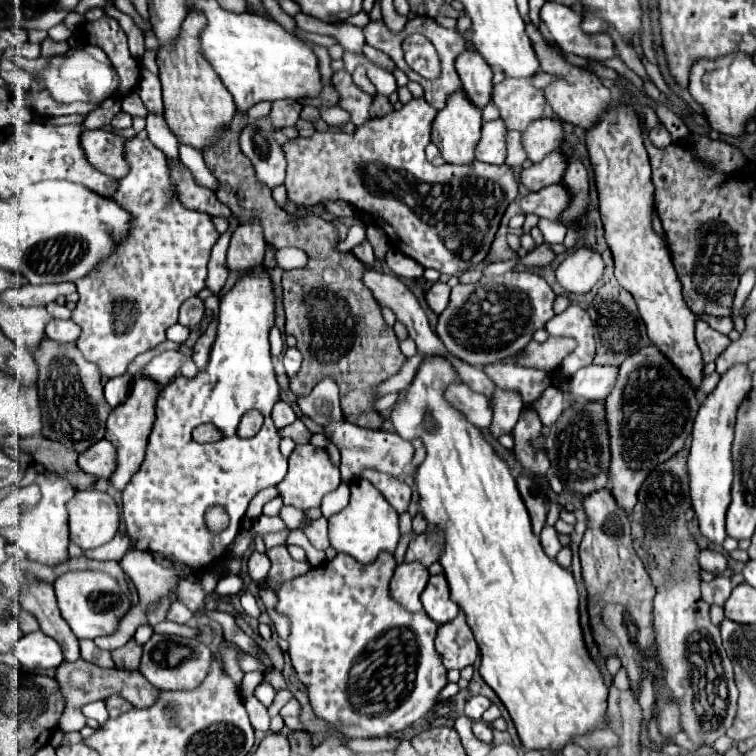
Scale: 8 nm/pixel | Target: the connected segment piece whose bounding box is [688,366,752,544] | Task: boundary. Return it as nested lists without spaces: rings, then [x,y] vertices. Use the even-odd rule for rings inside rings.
[[[746,366],[730,368],[712,394],[708,394],[698,410],[694,428],[692,428],[692,448],[688,456],[688,474],[690,474],[690,498],[696,512],[700,532],[714,544],[726,540],[726,512],[730,506],[730,486],[732,486],[732,440],[734,440],[734,418],[738,404],[750,392],[750,374]]]

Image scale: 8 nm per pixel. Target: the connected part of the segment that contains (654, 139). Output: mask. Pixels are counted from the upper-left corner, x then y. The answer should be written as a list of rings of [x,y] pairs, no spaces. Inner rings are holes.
[[[658,125],[648,132],[652,144],[658,148],[666,148],[672,143],[671,135],[664,125]]]

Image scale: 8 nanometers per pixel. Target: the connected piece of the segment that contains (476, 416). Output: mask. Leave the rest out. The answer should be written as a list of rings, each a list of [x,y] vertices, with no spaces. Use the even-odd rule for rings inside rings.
[[[452,384],[446,392],[448,400],[452,400],[454,408],[460,408],[472,424],[478,428],[488,428],[492,422],[492,410],[488,404],[488,398],[484,394],[472,392],[466,384]]]

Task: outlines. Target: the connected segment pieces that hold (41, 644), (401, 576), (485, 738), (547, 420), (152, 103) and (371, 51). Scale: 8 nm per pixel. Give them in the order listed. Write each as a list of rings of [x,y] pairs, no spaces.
[[[32,632],[24,634],[12,648],[14,656],[22,662],[24,668],[34,670],[34,668],[58,668],[64,662],[60,644],[46,636],[44,632]]]
[[[418,562],[414,564],[400,564],[392,576],[390,582],[390,596],[404,606],[408,612],[420,612],[422,602],[420,594],[428,582],[430,574],[426,568],[422,568]]]
[[[476,720],[476,722],[472,722],[472,732],[482,740],[482,742],[492,742],[492,728],[490,728],[490,724],[486,724],[486,722],[482,722],[482,720]]]
[[[550,386],[550,388],[546,388],[546,392],[536,402],[532,402],[532,406],[538,412],[542,424],[546,428],[550,428],[560,418],[560,414],[564,412],[564,394],[560,394],[558,388]]]
[[[142,68],[142,76],[140,82],[136,86],[136,94],[142,98],[142,102],[146,104],[146,108],[150,112],[162,114],[164,106],[162,106],[162,86],[160,86],[160,76],[148,72],[146,68]]]
[[[364,46],[364,56],[368,58],[368,60],[372,60],[372,62],[376,62],[376,64],[380,64],[380,66],[384,66],[386,70],[394,70],[394,62],[384,54],[384,52],[380,52],[380,50],[376,50],[376,48],[372,48],[372,46]]]

